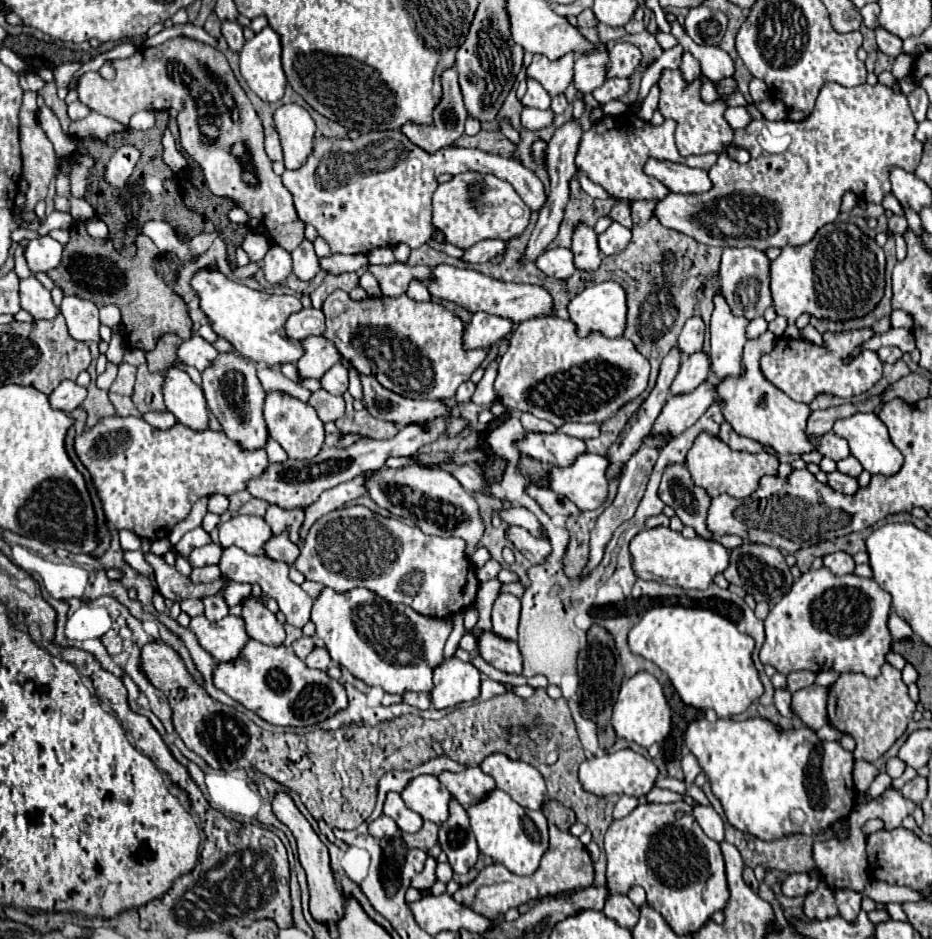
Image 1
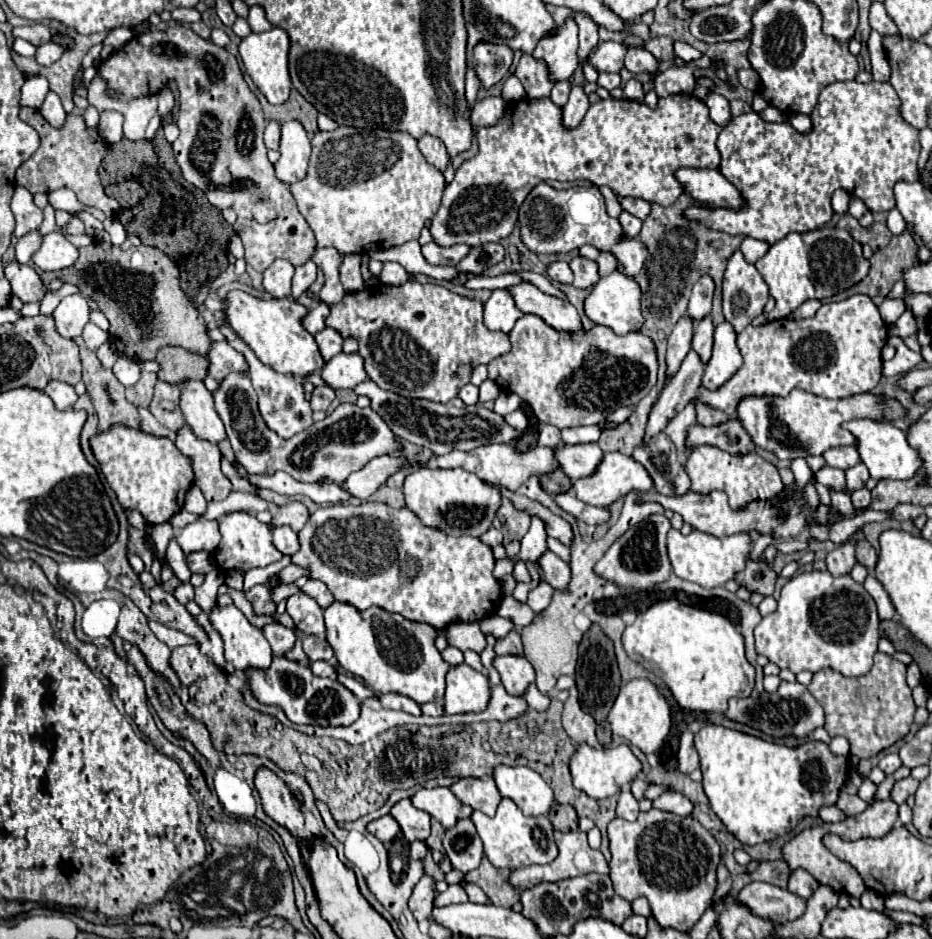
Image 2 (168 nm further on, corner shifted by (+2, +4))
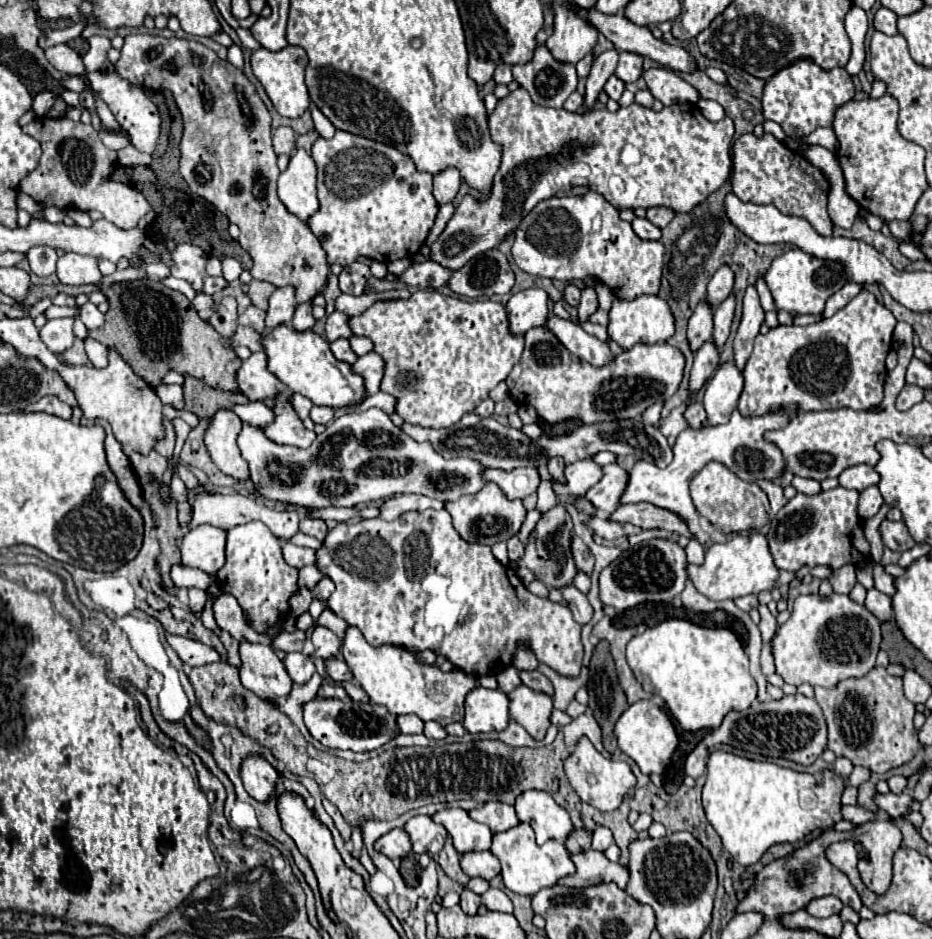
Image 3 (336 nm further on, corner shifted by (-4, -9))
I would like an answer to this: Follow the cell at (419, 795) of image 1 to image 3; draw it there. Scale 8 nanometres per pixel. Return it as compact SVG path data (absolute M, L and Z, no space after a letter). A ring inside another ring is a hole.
M442 809L432 815L432 821L440 823L450 833L458 853L490 849L492 831L486 825L470 819L464 809Z

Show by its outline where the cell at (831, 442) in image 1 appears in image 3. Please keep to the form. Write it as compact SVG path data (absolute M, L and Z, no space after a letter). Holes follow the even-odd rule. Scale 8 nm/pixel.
M854 465L850 469L844 469L838 479L842 487L862 491L870 485L876 485L880 481L880 475L874 471L872 465Z

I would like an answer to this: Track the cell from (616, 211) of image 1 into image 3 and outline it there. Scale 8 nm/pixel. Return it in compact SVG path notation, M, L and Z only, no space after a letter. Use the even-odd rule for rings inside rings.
M652 207L652 209L646 211L646 219L660 229L664 229L670 223L672 217L674 217L674 211L668 209L668 207Z

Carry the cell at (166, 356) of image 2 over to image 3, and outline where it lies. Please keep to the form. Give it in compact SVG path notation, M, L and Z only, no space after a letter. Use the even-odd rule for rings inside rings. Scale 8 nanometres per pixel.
M184 375L184 407L198 417L212 417L218 409L230 409L234 403L248 403L242 393L212 389L196 377Z

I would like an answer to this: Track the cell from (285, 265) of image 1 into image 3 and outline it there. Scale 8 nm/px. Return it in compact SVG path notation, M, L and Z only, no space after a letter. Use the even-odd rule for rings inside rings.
M292 285L278 287L270 295L270 307L268 307L268 315L266 315L266 331L274 329L276 325L290 323L292 315L294 315L294 309L296 309L294 287Z

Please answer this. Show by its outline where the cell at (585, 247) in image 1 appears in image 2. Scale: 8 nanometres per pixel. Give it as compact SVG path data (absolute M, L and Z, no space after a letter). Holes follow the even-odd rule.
M576 256L572 262L570 262L570 268L574 272L574 286L576 288L592 288L596 282L598 282L598 266L596 262L592 260L586 260L586 258L580 258Z

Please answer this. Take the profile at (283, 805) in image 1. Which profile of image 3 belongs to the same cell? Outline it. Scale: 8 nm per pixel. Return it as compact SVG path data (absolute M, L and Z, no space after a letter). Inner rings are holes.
M260 755L248 757L242 761L242 769L240 769L242 781L244 781L244 789L248 791L250 797L254 797L256 801L270 801L270 797L276 791L276 783L278 783L278 771Z

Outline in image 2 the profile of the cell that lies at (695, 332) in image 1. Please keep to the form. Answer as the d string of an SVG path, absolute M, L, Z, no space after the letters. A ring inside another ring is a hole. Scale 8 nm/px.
M702 276L694 288L692 288L692 296L690 296L690 304L688 304L688 316L692 316L694 320L700 320L704 316L710 314L712 310L712 296L714 296L714 280L710 276Z

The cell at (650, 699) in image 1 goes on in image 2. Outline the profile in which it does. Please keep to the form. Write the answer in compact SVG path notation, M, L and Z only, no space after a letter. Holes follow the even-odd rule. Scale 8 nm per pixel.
M630 680L620 688L620 694L608 714L612 734L626 738L632 746L640 748L644 754L657 753L670 732L670 706L658 688L650 680Z

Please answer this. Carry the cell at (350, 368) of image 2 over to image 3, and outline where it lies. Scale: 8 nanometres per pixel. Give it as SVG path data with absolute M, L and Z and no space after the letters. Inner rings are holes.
M372 351L364 357L358 357L358 361L352 365L352 369L366 381L366 395L374 395L382 381L382 371L384 371L382 357Z

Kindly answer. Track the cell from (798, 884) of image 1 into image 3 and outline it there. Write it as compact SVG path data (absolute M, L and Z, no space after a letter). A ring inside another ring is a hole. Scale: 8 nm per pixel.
M830 895L818 897L806 905L806 911L814 917L830 917L834 913L840 913L840 909L842 909L842 901L836 897L830 897Z

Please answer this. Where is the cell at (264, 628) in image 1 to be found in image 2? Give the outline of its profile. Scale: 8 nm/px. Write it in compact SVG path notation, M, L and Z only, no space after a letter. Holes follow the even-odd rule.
M270 624L270 626L264 626L262 632L264 632L266 640L270 642L274 656L284 656L286 652L290 652L294 648L296 634L292 630L288 630L286 626L282 626L282 624Z

